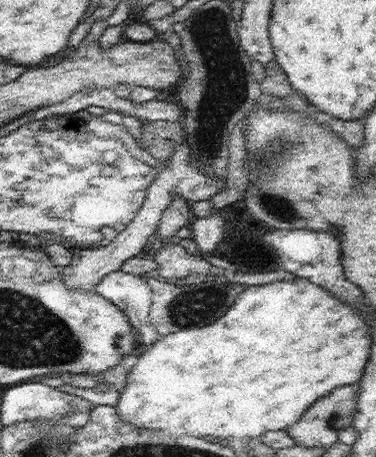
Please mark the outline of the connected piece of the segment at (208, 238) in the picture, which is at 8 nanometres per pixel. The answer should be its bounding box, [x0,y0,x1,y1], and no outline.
[190,210,224,255]

